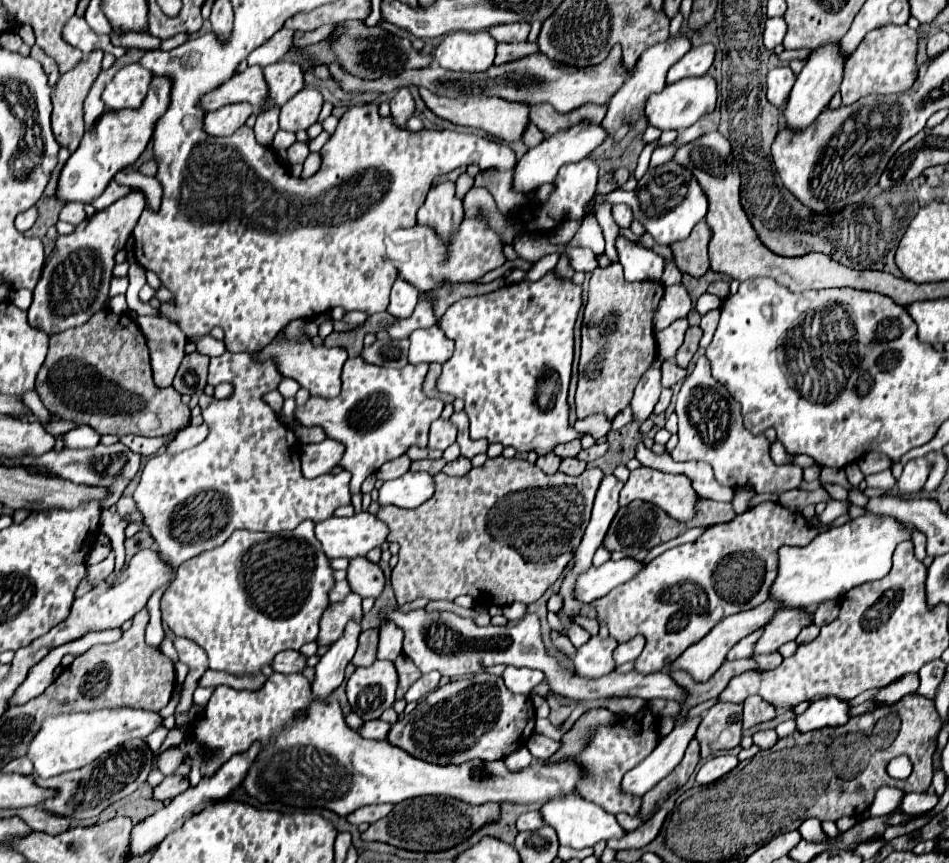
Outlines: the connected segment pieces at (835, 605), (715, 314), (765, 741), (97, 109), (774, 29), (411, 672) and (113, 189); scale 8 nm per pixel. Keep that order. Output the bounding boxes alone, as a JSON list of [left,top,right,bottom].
[[815,601,839,627],[699,309,719,349],[753,729,777,749],[83,49,143,129],[763,17,785,49],[395,655,421,699],[91,181,127,211]]

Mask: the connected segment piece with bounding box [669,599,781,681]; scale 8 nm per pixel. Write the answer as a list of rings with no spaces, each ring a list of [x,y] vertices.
[[[767,599],[767,601],[761,603],[759,607],[753,607],[753,609],[749,609],[749,611],[743,611],[743,613],[737,613],[737,615],[731,615],[731,617],[723,619],[721,623],[715,625],[715,629],[713,629],[707,637],[703,637],[699,643],[695,643],[693,647],[689,647],[689,649],[687,649],[673,665],[669,665],[669,667],[671,667],[671,669],[685,669],[685,671],[689,671],[695,681],[707,681],[707,679],[723,665],[725,655],[729,653],[729,649],[731,649],[737,641],[741,641],[743,637],[747,637],[747,635],[751,635],[753,631],[765,627],[765,625],[771,621],[771,617],[777,613],[777,609],[781,609],[781,603],[777,603],[777,599]]]

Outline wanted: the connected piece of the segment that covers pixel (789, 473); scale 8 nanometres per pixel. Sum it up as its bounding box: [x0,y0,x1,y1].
[671,355,803,493]

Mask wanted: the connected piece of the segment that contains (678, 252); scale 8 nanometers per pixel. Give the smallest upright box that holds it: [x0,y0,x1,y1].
[669,221,711,279]

